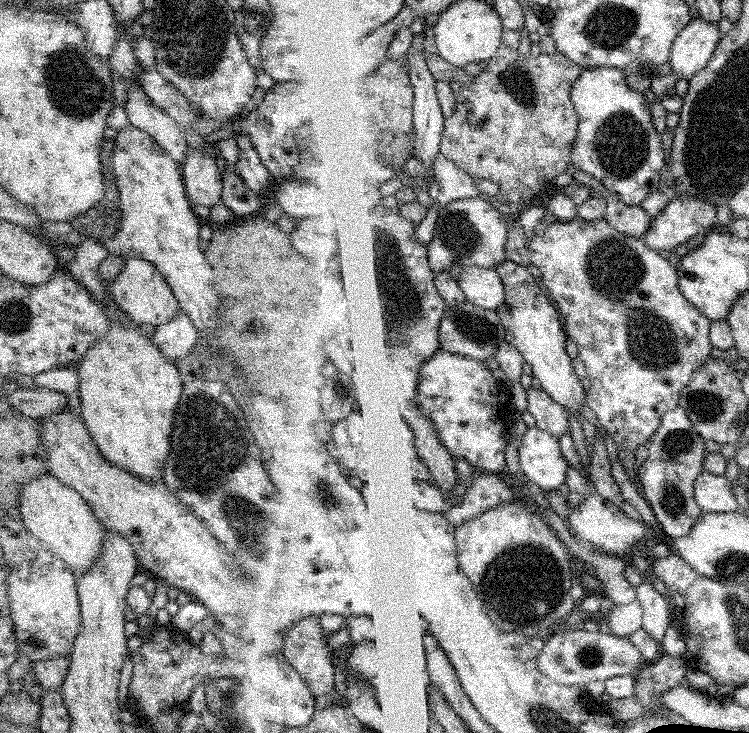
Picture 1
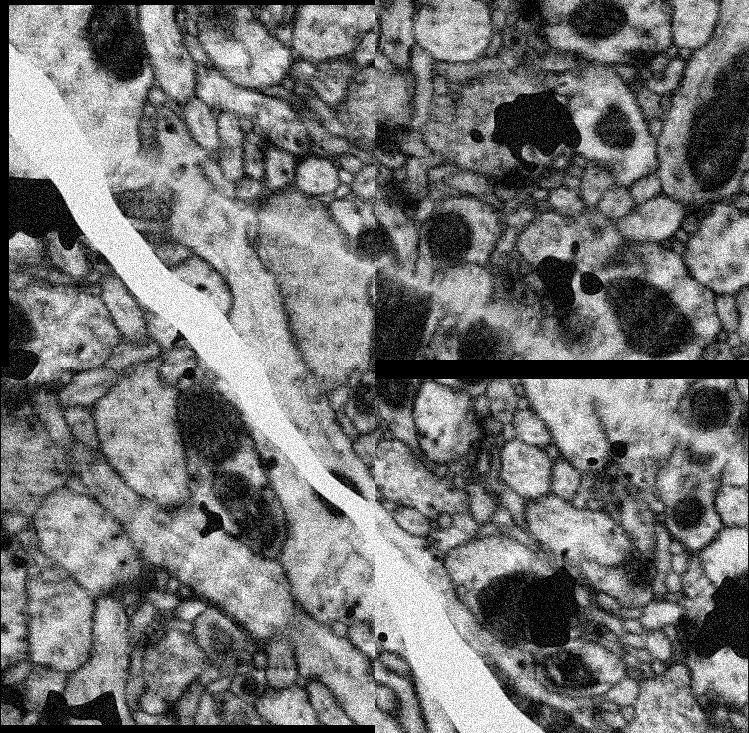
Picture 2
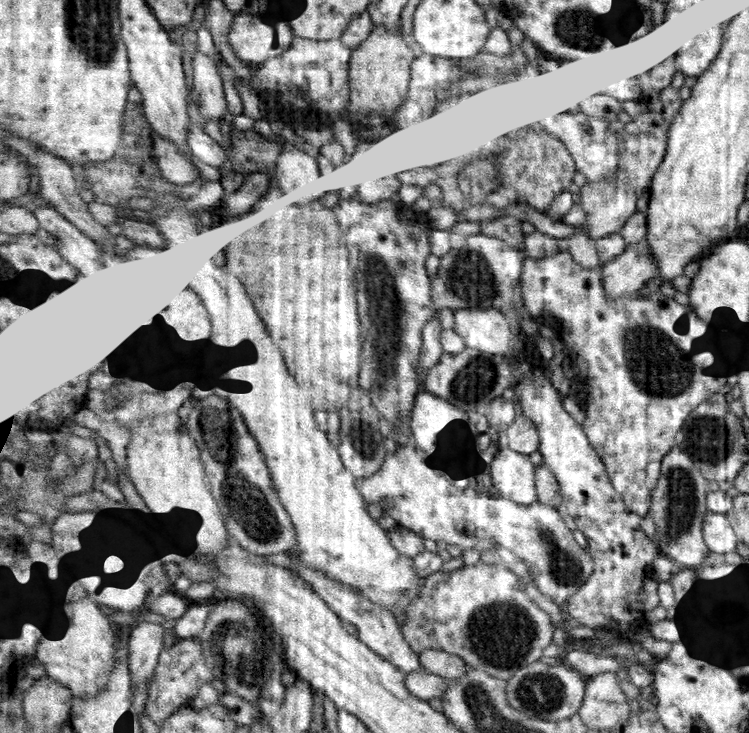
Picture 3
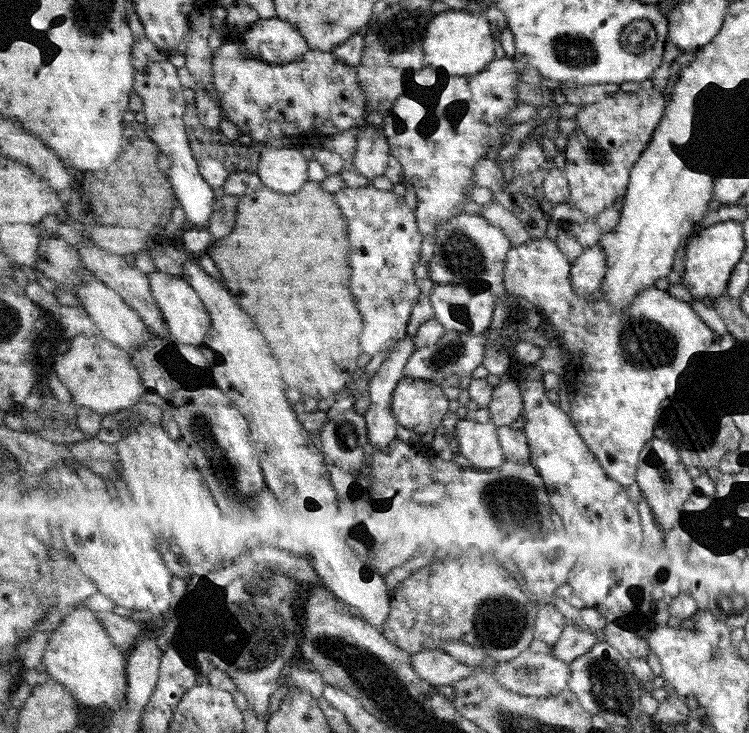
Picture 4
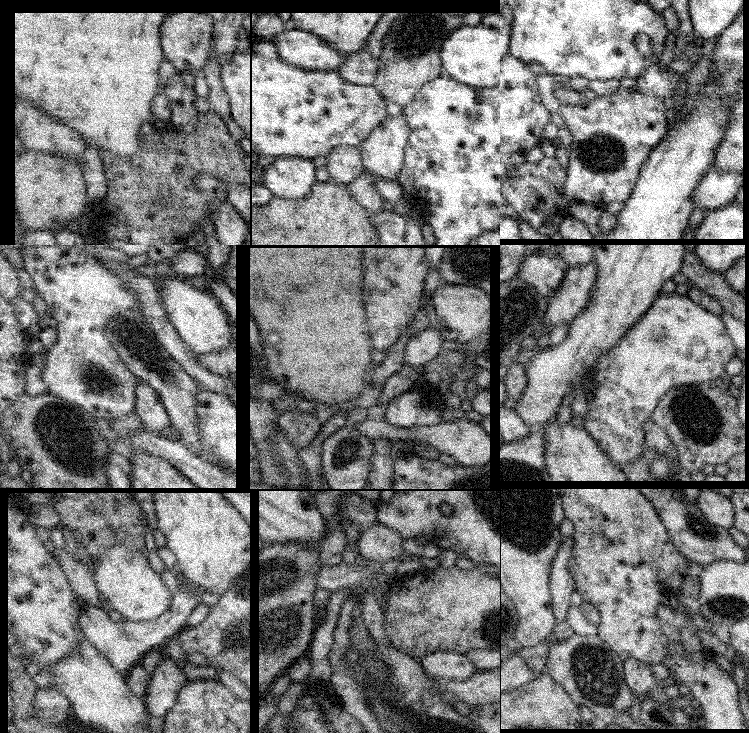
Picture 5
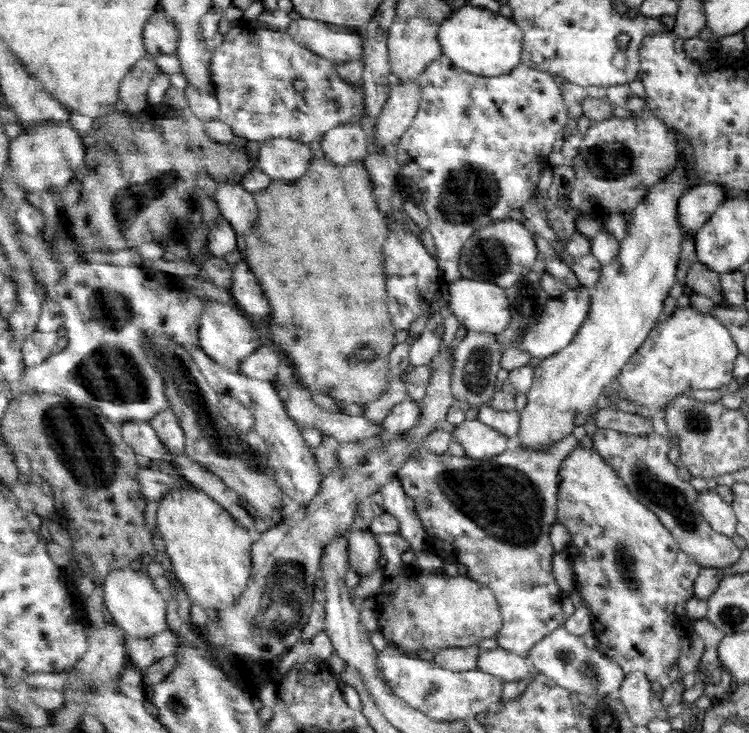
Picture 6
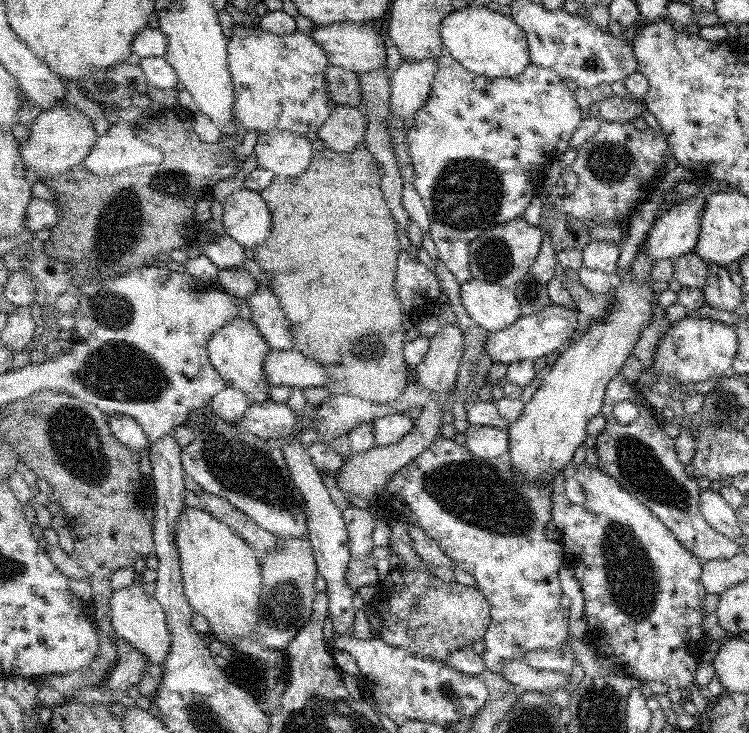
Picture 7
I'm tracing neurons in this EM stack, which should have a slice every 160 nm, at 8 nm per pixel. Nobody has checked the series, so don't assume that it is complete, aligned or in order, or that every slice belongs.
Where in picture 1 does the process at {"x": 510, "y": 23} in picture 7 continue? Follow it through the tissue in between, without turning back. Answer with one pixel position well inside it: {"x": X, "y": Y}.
{"x": 470, "y": 31}

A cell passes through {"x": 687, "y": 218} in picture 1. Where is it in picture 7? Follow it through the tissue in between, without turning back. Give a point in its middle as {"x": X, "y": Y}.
{"x": 534, "y": 337}

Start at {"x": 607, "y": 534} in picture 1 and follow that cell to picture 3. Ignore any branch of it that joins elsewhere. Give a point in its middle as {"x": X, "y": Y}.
{"x": 421, "y": 499}

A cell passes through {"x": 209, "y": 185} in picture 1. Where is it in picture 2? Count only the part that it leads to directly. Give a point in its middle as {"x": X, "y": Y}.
{"x": 231, "y": 158}

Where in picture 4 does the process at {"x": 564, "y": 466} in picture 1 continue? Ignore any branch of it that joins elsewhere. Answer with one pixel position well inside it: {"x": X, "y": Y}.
{"x": 479, "y": 444}

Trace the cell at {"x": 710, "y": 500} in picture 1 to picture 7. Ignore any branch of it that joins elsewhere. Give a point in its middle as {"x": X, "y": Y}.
{"x": 724, "y": 518}

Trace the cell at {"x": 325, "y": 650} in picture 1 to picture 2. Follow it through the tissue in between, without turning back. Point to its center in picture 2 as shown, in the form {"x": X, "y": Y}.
{"x": 331, "y": 714}

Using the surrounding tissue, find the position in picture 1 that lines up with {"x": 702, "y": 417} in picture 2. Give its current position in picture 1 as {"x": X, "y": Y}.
{"x": 706, "y": 417}

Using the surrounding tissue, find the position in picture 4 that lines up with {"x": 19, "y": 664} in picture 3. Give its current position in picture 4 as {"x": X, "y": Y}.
{"x": 25, "y": 658}

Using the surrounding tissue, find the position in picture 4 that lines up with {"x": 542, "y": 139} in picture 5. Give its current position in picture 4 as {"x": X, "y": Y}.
{"x": 538, "y": 144}

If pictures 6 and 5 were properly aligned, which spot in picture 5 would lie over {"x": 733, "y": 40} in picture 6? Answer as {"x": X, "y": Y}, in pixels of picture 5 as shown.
{"x": 727, "y": 34}

